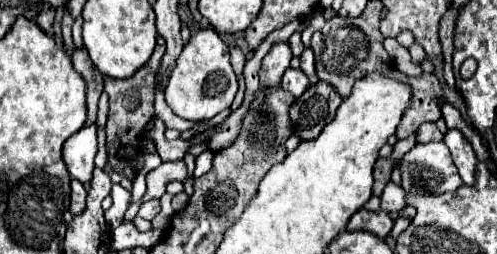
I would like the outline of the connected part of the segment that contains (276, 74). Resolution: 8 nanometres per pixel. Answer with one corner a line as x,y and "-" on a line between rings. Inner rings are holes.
275,43
271,47
271,51
263,57
261,69
259,69
259,79
263,87
279,87
281,85
281,77
285,73
285,69
289,67
291,61
291,49
289,43

